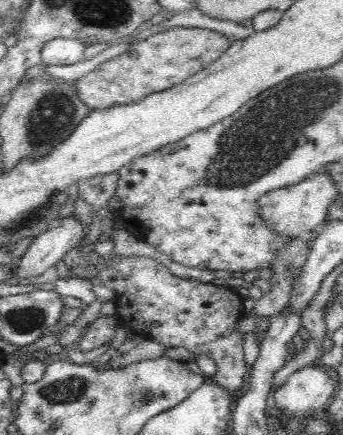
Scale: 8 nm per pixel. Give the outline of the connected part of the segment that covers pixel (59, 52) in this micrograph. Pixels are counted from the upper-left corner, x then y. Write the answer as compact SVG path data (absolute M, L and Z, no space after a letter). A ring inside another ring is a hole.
M52 39L40 49L40 62L44 65L73 65L84 59L85 46L78 39Z

